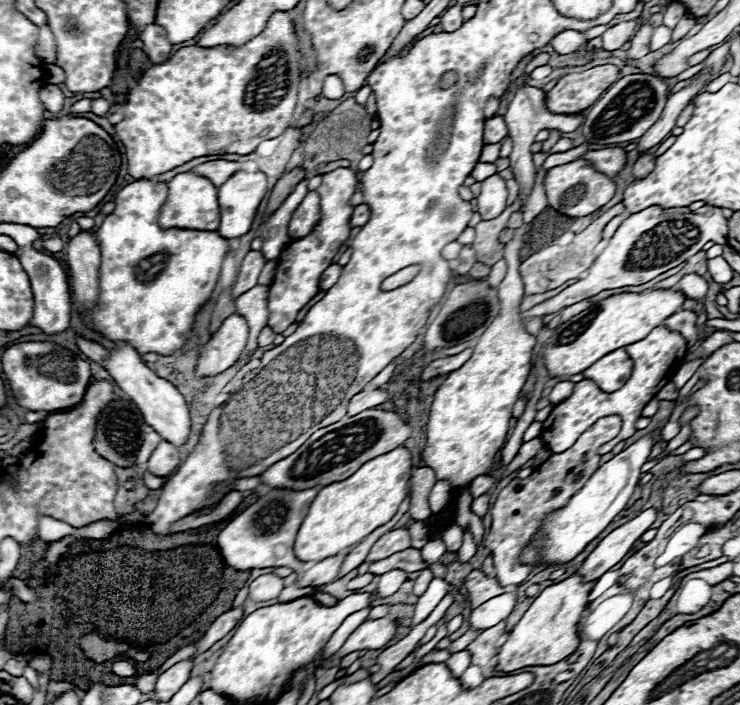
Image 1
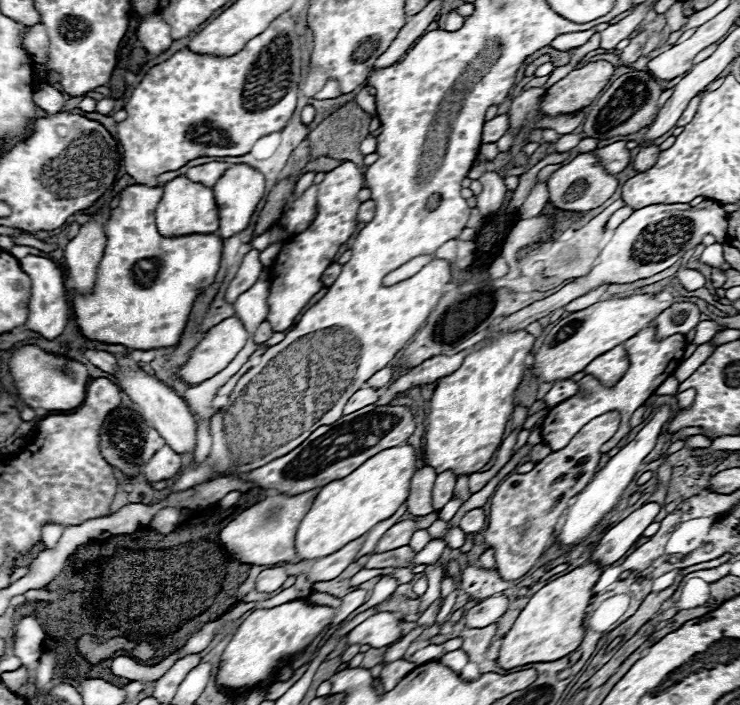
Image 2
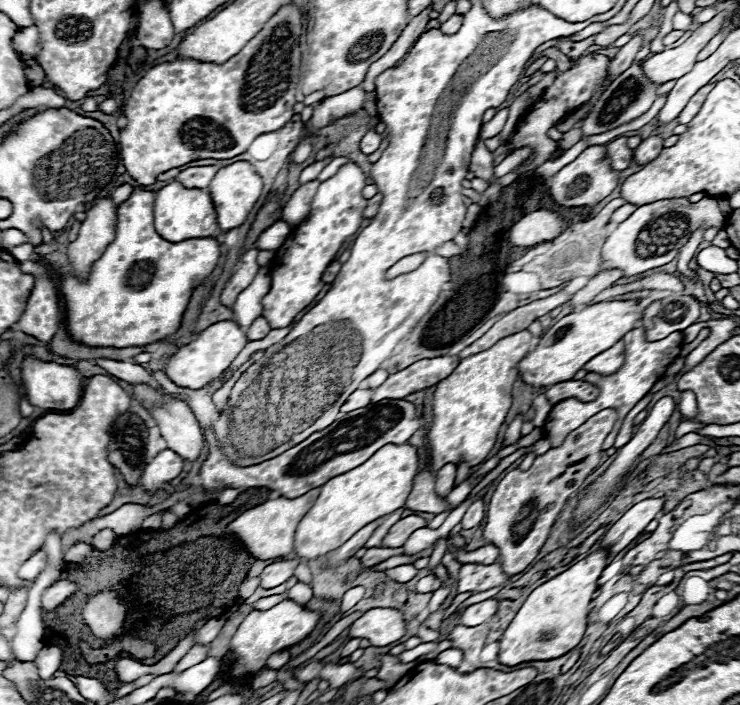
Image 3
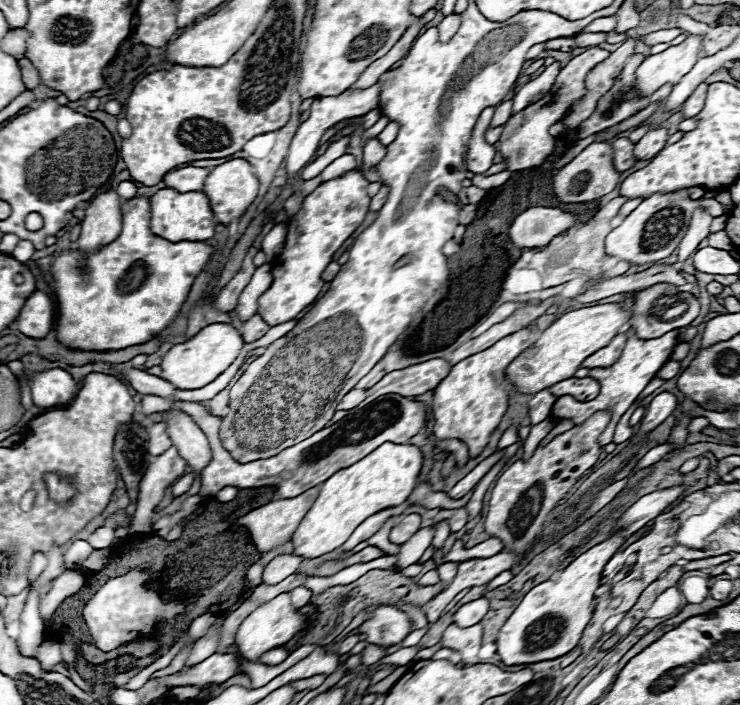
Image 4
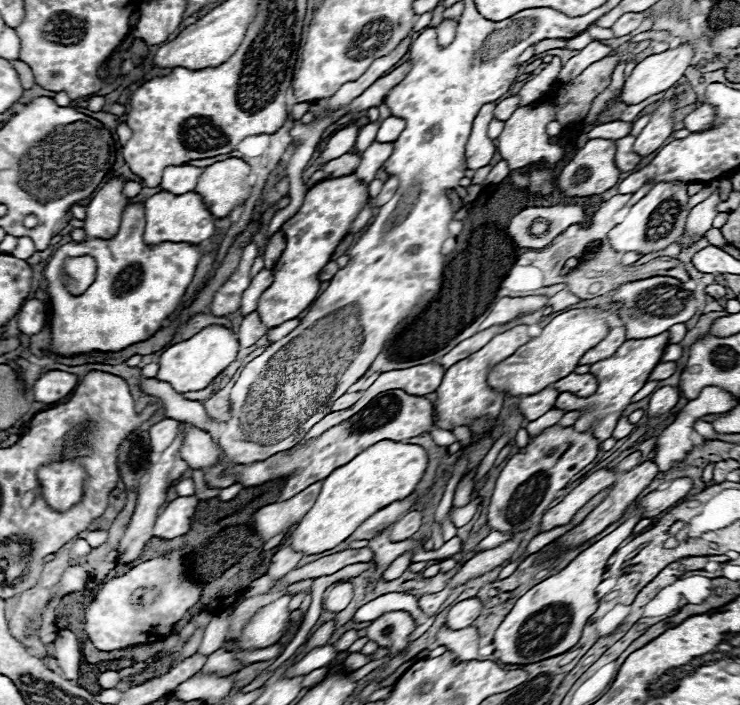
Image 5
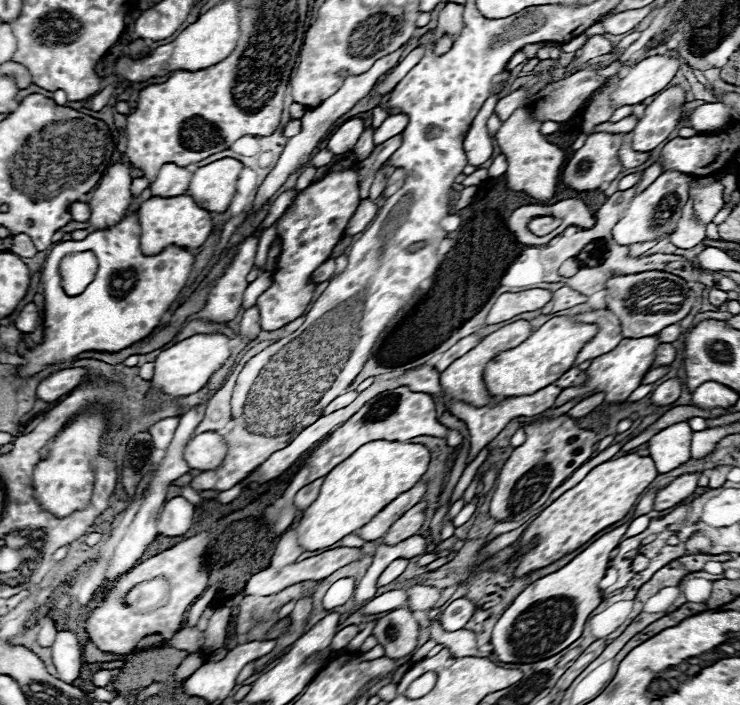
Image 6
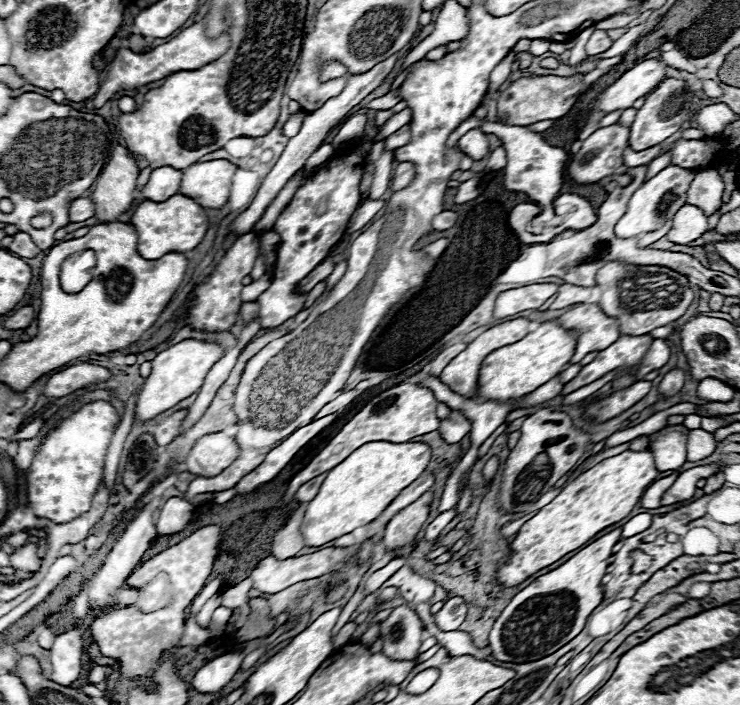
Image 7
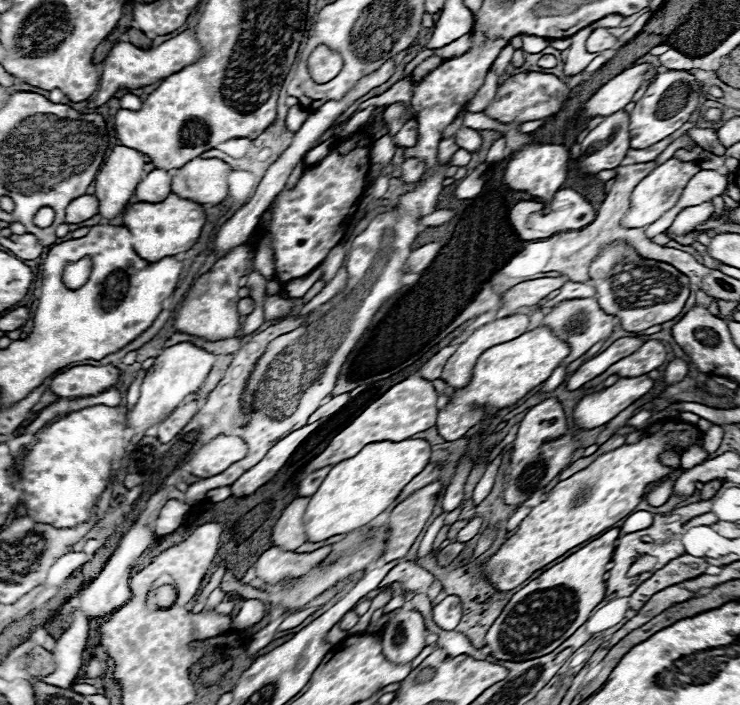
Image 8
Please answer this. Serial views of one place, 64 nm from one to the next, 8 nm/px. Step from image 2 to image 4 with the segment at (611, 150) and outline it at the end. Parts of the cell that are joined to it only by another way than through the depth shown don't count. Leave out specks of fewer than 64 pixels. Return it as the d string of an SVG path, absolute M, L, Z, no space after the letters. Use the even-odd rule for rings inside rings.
M614 138L612 148L614 148L614 168L618 172L624 172L634 166L634 162L636 162L636 158L632 154L634 144L628 138Z

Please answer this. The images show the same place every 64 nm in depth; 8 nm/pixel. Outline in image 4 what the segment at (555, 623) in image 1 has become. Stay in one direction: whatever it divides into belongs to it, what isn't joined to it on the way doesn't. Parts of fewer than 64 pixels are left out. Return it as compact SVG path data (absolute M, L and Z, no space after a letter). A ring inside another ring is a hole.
M622 532L610 536L602 544L590 548L582 556L578 556L568 568L558 572L554 578L534 586L508 622L502 626L498 634L498 654L506 666L516 664L532 664L542 660L552 660L568 654L580 640L584 628L588 626L594 606L594 590L600 586L602 570L606 562L616 554L616 550L624 544Z

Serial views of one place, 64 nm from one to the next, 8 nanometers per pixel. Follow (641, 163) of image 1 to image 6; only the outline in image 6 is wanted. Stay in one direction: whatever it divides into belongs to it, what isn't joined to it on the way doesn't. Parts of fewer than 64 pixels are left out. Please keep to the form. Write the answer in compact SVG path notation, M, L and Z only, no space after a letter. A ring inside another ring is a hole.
M666 88L654 96L654 102L646 106L644 118L632 130L634 140L632 146L636 152L650 152L658 144L662 144L670 132L676 128L682 106L684 106L684 90L682 88Z

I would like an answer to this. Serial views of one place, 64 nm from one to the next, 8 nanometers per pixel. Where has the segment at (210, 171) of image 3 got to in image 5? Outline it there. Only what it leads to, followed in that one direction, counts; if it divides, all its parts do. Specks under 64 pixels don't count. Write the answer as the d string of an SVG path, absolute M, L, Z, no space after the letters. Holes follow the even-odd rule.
M168 166L162 174L162 182L160 188L168 190L172 194L186 194L186 192L194 192L198 178L202 176L202 168L196 166Z

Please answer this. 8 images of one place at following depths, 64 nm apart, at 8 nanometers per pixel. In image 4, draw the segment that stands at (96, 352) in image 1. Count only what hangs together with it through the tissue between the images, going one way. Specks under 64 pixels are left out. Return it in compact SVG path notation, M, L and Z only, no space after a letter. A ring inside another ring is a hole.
M110 364L110 366L114 366L118 374L122 374L132 384L132 388L136 388L140 394L154 394L164 398L170 398L174 394L174 386L168 380L152 376L146 370L134 368L130 364Z

